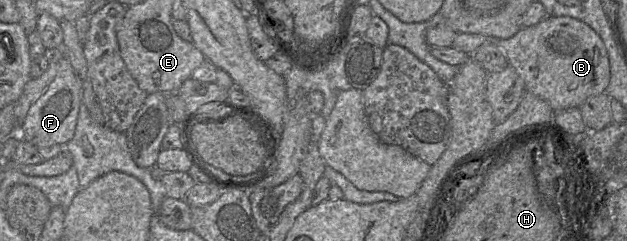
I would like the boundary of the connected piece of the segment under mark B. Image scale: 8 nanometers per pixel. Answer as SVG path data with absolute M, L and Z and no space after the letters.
M546 16L508 39L457 33L452 47L472 55L483 44L498 47L524 81L525 90L547 101L553 110L579 107L587 98L605 92L609 84L610 65L604 43L589 25L569 16Z

